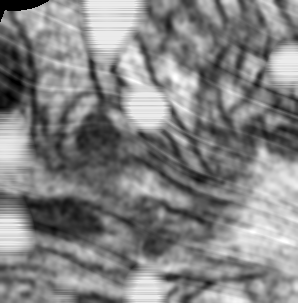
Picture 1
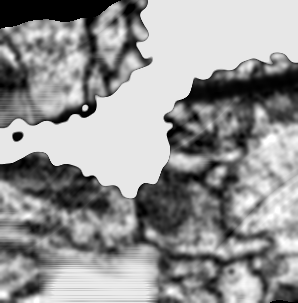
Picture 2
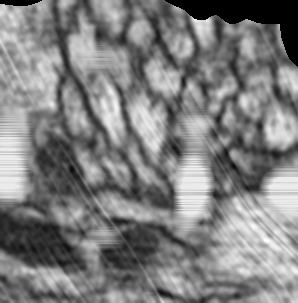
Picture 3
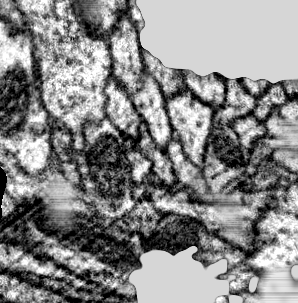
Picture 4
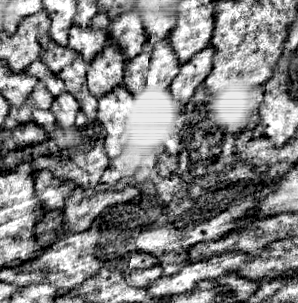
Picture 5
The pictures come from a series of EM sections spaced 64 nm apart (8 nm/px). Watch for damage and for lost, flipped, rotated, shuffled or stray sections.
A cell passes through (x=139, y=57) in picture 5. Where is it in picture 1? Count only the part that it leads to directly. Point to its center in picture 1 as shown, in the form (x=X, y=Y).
(x=153, y=31)

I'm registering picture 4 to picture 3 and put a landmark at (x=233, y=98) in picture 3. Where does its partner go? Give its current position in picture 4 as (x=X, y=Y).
(x=279, y=104)

